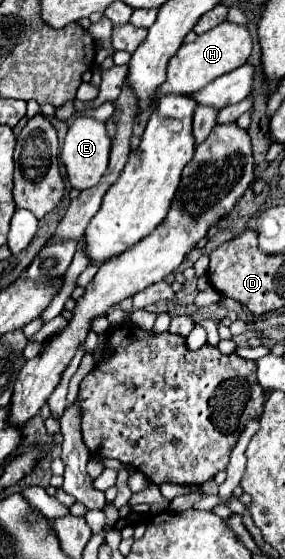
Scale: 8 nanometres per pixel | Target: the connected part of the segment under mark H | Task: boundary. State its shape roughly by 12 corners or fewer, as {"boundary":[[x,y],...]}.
{"boundary":[[223,22],[169,60],[161,94],[193,94],[243,66],[247,26]]}

